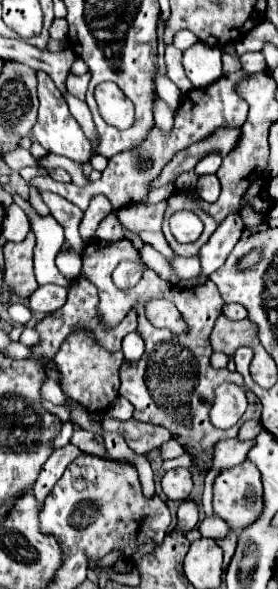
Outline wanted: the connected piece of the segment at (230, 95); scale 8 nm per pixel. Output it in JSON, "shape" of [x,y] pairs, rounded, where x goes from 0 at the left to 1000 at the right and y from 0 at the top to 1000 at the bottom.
{"shape":[[[853,119],[838,126],[809,126],[795,129],[781,139],[752,143],[745,149],[701,149],[680,153],[673,160],[658,160],[651,166],[651,180],[629,190],[629,207],[615,221],[579,221],[565,214],[543,217],[543,224],[529,228],[529,234],[507,241],[507,248],[486,248],[457,258],[428,258],[414,261],[385,285],[371,289],[363,302],[349,309],[320,309],[299,319],[270,319],[270,312],[227,312],[227,309],[198,309],[176,299],[126,299],[112,302],[97,312],[133,319],[133,323],[176,323],[198,326],[212,333],[227,333],[234,340],[263,343],[270,350],[284,350],[291,357],[313,357],[320,343],[335,333],[371,329],[392,336],[392,343],[406,346],[406,353],[450,353],[471,346],[507,346],[529,343],[529,333],[543,326],[543,312],[572,302],[579,289],[594,285],[594,278],[615,275],[615,268],[680,251],[687,244],[745,234],[781,214],[838,214],[860,217],[881,211],[888,200],[888,173],[853,160],[853,143],[874,136],[881,122]]]}

